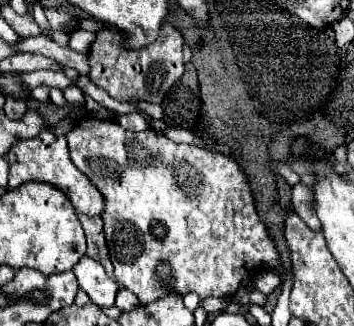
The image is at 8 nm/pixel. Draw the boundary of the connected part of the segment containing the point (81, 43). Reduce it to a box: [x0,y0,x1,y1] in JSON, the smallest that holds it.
[68,29,96,53]

